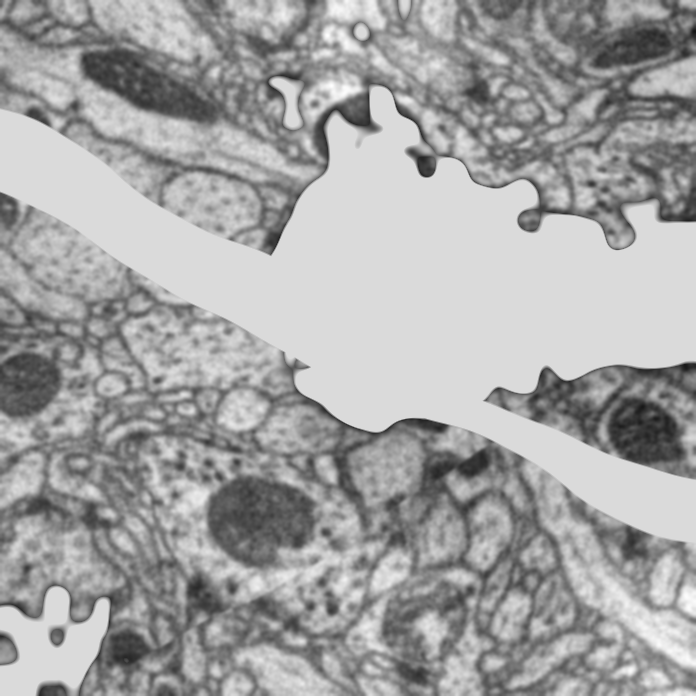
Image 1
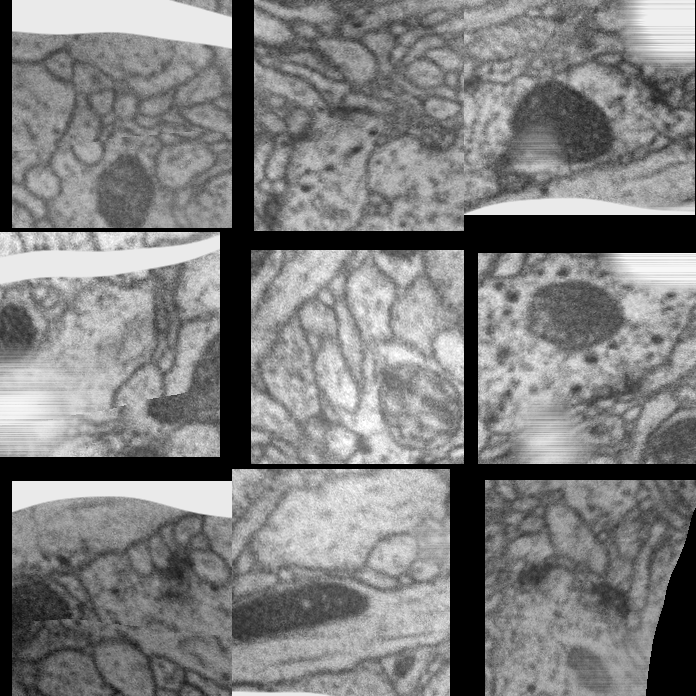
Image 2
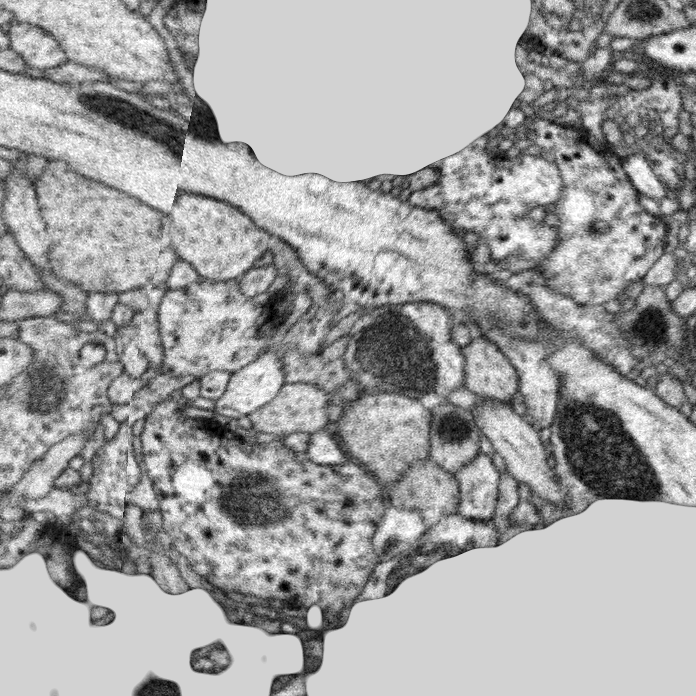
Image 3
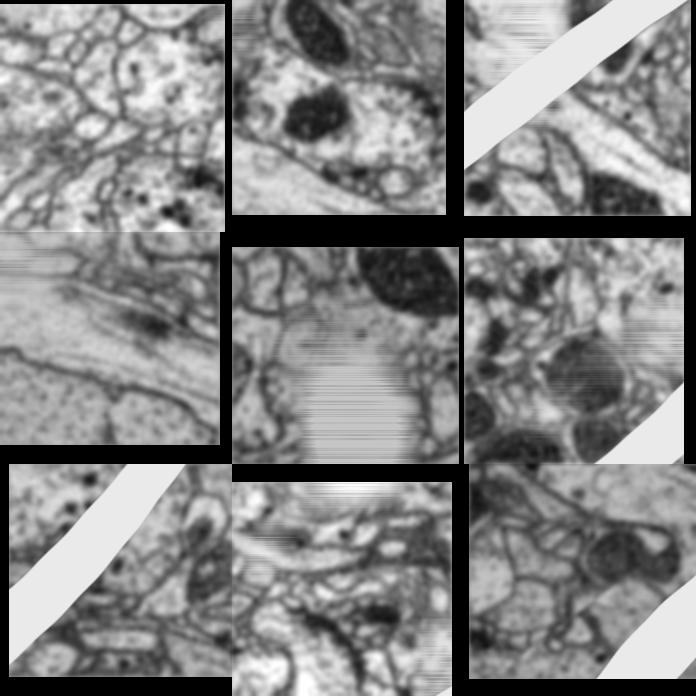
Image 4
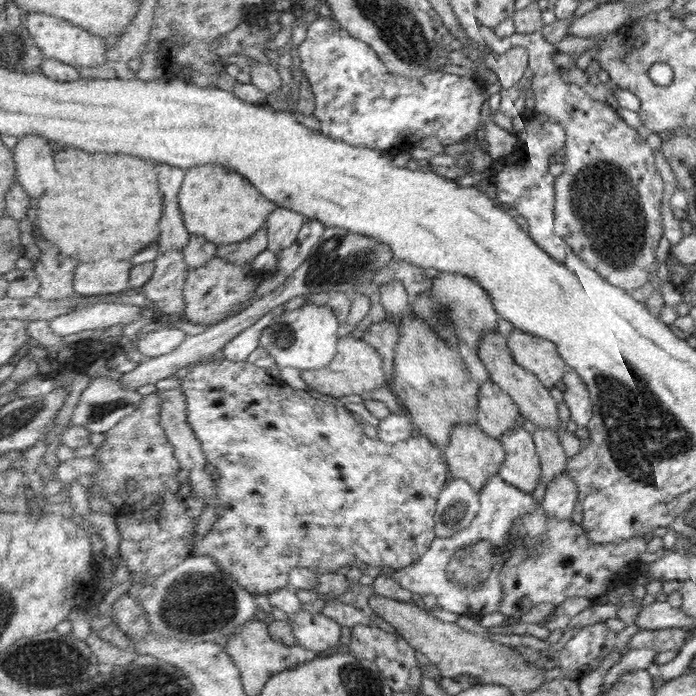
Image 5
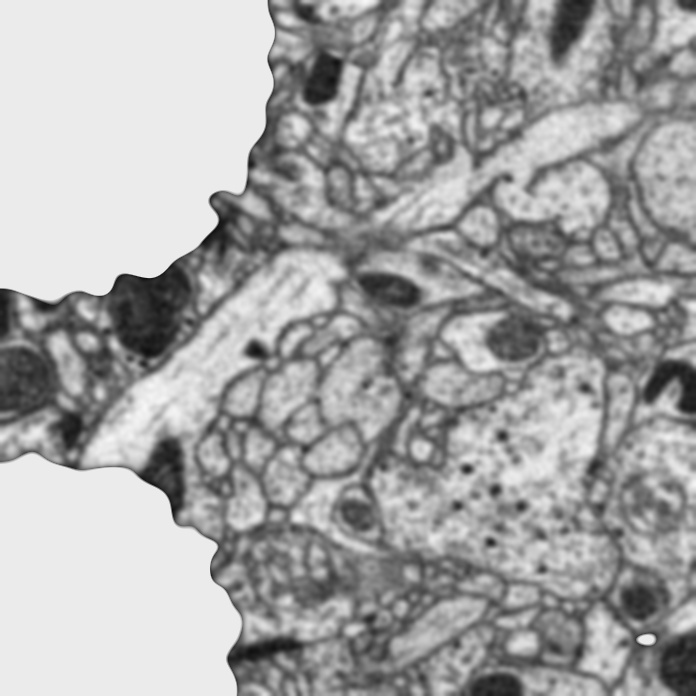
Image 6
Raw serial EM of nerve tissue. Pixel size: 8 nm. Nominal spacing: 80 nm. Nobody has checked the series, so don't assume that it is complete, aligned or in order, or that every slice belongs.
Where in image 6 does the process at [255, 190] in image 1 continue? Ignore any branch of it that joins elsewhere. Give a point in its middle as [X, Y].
[563, 202]

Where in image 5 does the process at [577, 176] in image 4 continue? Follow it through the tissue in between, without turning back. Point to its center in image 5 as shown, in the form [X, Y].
[578, 395]

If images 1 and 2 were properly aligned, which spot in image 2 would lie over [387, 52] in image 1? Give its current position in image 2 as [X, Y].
[546, 37]

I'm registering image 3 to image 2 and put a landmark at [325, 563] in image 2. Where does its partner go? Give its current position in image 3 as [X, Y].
[110, 72]

